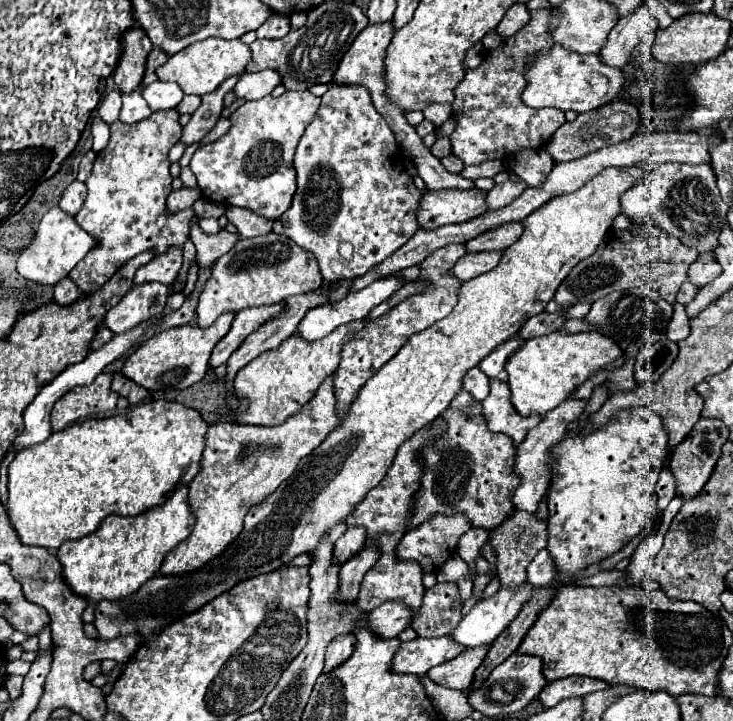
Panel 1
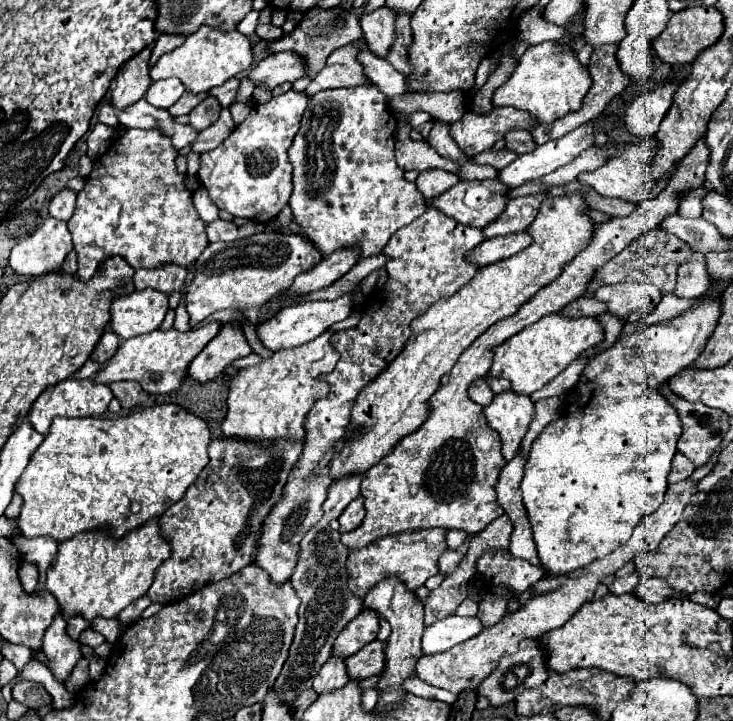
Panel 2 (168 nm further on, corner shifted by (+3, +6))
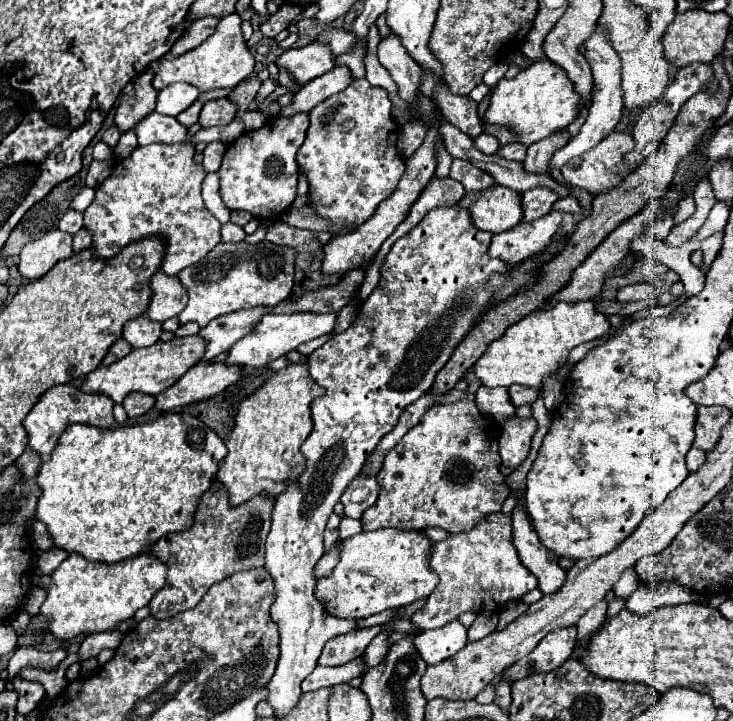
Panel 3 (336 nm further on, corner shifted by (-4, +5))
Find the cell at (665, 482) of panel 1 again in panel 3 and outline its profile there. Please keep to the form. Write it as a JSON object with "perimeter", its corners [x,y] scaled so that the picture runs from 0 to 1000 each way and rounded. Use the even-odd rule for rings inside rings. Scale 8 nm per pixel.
{"perimeter":[[[944,620],[944,623],[939,626],[939,631],[936,631],[936,645],[939,645],[939,653],[941,653],[941,656],[950,653],[960,639],[963,639],[963,628],[960,628],[958,623]]]}

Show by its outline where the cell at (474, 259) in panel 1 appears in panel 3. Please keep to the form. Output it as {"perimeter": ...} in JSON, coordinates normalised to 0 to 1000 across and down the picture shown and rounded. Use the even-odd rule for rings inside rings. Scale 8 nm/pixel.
{"perimeter":[[[750,293],[726,309],[707,309],[704,315],[674,326],[666,354],[679,356],[693,368],[704,368],[726,354],[739,351],[761,320],[772,320],[778,326],[783,318],[786,309],[780,295]]]}

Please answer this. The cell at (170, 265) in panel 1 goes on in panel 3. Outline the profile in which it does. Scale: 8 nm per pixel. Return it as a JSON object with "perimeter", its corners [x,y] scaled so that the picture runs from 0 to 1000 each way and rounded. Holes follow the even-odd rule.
{"perimeter":[[[213,376],[207,381],[205,401],[207,401],[207,415],[199,434],[210,445],[226,445],[232,440],[240,440],[256,417],[256,401],[251,401],[246,387],[229,384],[221,376]]]}

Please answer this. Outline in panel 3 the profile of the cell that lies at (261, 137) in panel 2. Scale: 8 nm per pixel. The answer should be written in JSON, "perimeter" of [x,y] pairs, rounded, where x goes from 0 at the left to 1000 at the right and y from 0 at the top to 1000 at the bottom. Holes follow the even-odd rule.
{"perimeter":[[[404,157],[398,162],[379,160],[366,165],[349,182],[336,182],[317,201],[308,204],[303,229],[297,234],[300,245],[300,273],[311,290],[330,290],[347,301],[379,304],[404,276],[407,254],[407,226],[404,209],[417,193],[420,160]]]}

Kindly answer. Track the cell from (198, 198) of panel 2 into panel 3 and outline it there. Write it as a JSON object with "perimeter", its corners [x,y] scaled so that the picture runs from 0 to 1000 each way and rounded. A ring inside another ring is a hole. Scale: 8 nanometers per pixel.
{"perimeter":[[[284,240],[278,254],[276,254],[276,273],[278,273],[278,284],[281,290],[300,307],[300,309],[311,309],[314,307],[314,290],[303,282],[300,268],[297,268],[297,243],[295,240]]]}

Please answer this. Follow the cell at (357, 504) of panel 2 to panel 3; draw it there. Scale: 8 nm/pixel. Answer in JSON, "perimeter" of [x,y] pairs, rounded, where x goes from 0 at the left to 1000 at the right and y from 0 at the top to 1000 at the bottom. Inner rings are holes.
{"perimeter":[[[483,662],[469,687],[464,689],[469,700],[469,714],[491,720],[494,712],[508,703],[516,692],[516,670],[510,662]]]}

